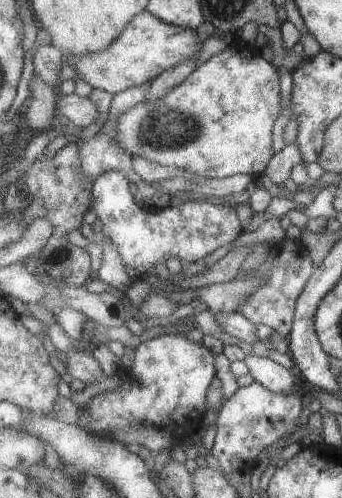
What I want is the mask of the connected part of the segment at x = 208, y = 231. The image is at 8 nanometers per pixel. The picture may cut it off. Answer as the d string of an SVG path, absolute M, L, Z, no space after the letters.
M111 170L103 173L95 182L95 208L93 212L104 224L106 238L117 244L123 260L138 273L149 272L157 264L167 263L171 258L181 258L184 263L199 262L219 248L235 242L243 234L243 224L233 205L217 205L206 201L188 201L166 209L141 206L136 194L131 192L132 180Z

